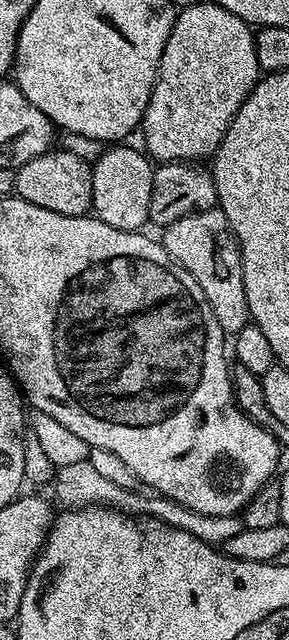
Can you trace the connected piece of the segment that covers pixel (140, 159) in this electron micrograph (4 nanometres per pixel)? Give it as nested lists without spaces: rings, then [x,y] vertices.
[[[116,143],[101,155],[97,161],[91,162],[92,166],[92,208],[91,212],[102,223],[110,223],[110,227],[135,233],[143,230],[149,224],[148,212],[150,211],[150,191],[152,190],[153,162],[143,148],[128,145],[132,143]]]

